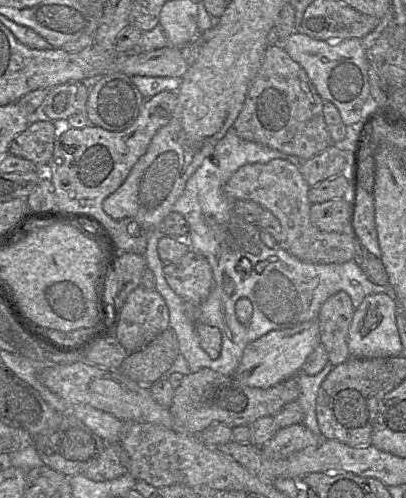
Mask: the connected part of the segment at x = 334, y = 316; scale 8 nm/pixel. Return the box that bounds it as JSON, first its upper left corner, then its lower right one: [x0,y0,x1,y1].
[318,291,354,367]

